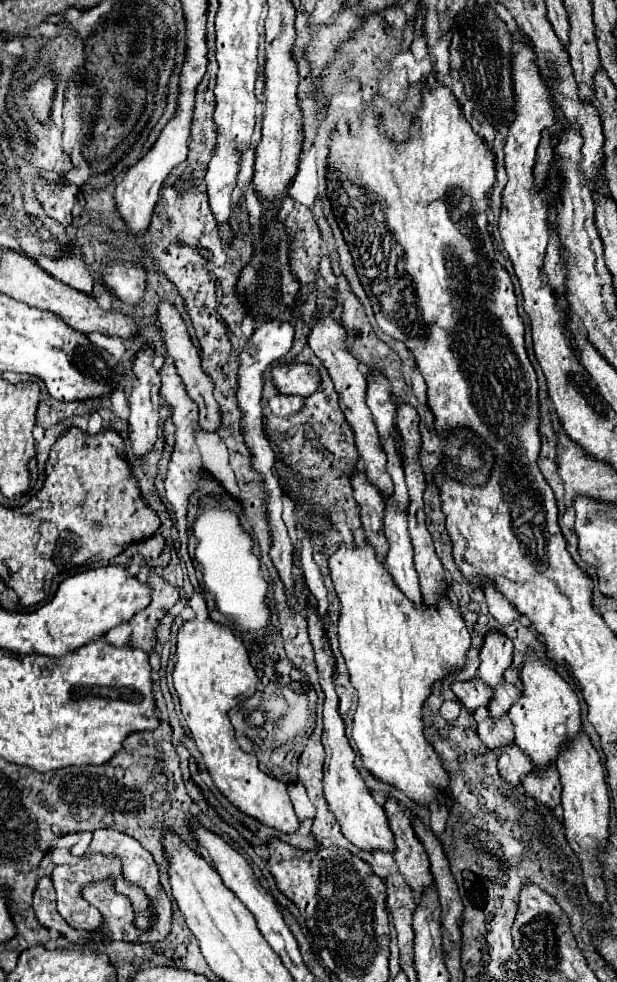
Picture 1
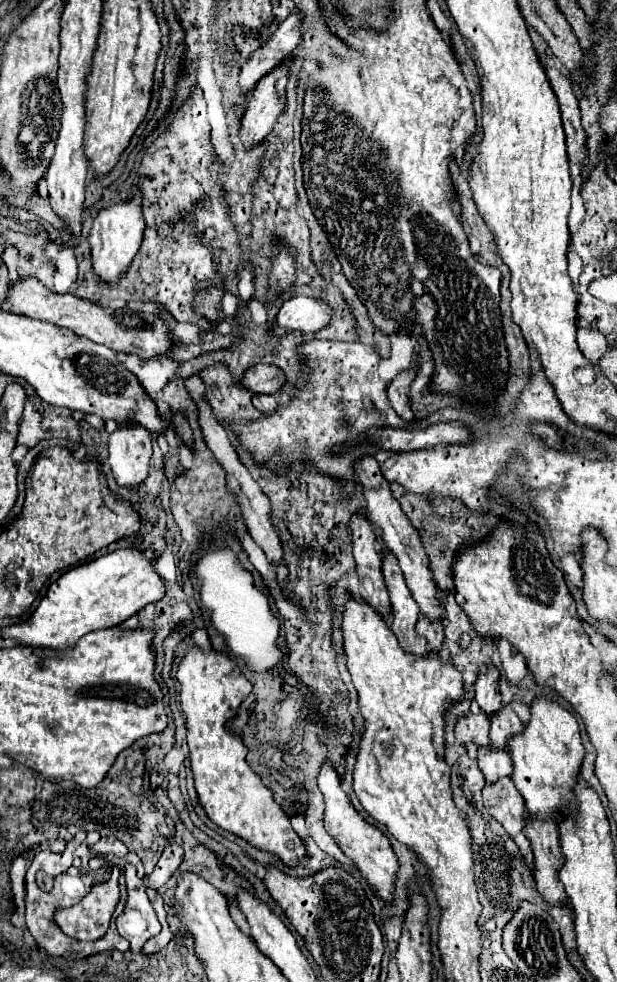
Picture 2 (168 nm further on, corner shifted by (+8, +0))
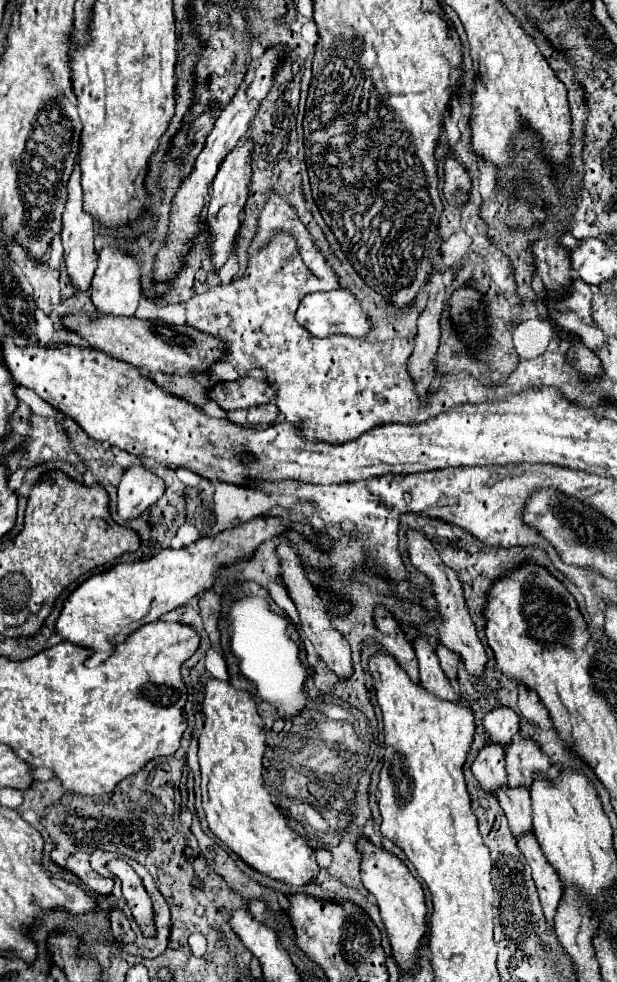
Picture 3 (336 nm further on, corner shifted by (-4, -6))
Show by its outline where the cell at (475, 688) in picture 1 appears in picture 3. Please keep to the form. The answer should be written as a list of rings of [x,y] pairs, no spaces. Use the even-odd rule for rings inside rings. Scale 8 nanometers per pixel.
[[[487,744],[479,750],[473,766],[471,766],[479,786],[485,794],[497,794],[499,788],[507,786],[505,772],[505,750],[499,744]]]

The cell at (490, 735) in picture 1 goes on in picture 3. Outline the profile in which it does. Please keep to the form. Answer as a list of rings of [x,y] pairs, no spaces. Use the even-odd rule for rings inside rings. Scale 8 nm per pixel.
[[[501,788],[497,792],[497,800],[507,816],[507,822],[515,840],[533,832],[531,796],[527,788]]]

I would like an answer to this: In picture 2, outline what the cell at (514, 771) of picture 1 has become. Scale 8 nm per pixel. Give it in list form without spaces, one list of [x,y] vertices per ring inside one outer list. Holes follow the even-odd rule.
[[[501,778],[501,782],[485,784],[483,788],[483,804],[487,812],[505,828],[505,832],[517,842],[521,854],[527,860],[527,866],[533,870],[533,854],[531,844],[523,834],[525,824],[525,802],[521,792],[515,790],[513,778]]]

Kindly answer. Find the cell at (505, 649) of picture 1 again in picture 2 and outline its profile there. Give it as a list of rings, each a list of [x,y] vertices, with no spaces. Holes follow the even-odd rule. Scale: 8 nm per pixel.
[[[487,664],[485,670],[477,670],[475,682],[475,702],[485,714],[493,714],[501,708],[501,694],[499,694],[499,670],[493,664]]]

